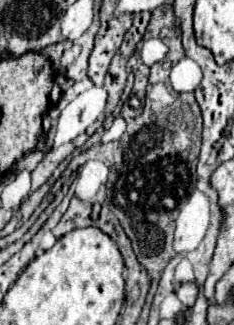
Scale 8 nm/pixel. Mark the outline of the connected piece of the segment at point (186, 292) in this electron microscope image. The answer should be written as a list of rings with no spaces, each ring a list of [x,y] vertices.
[[[191,281],[191,283],[181,283],[179,287],[177,287],[177,297],[179,297],[179,301],[185,305],[185,307],[191,307],[193,303],[195,303],[195,297],[197,297],[197,283],[195,281]]]

